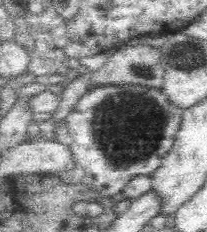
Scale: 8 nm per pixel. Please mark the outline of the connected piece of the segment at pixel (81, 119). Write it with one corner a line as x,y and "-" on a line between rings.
101,87
85,93
65,119
54,123
51,141
64,145
70,155
70,164
53,173
54,177
65,185
86,186
101,197
112,199
125,189
131,179
137,179
137,176
151,177
155,173
162,159
173,149
182,119
183,110
173,107
162,89

